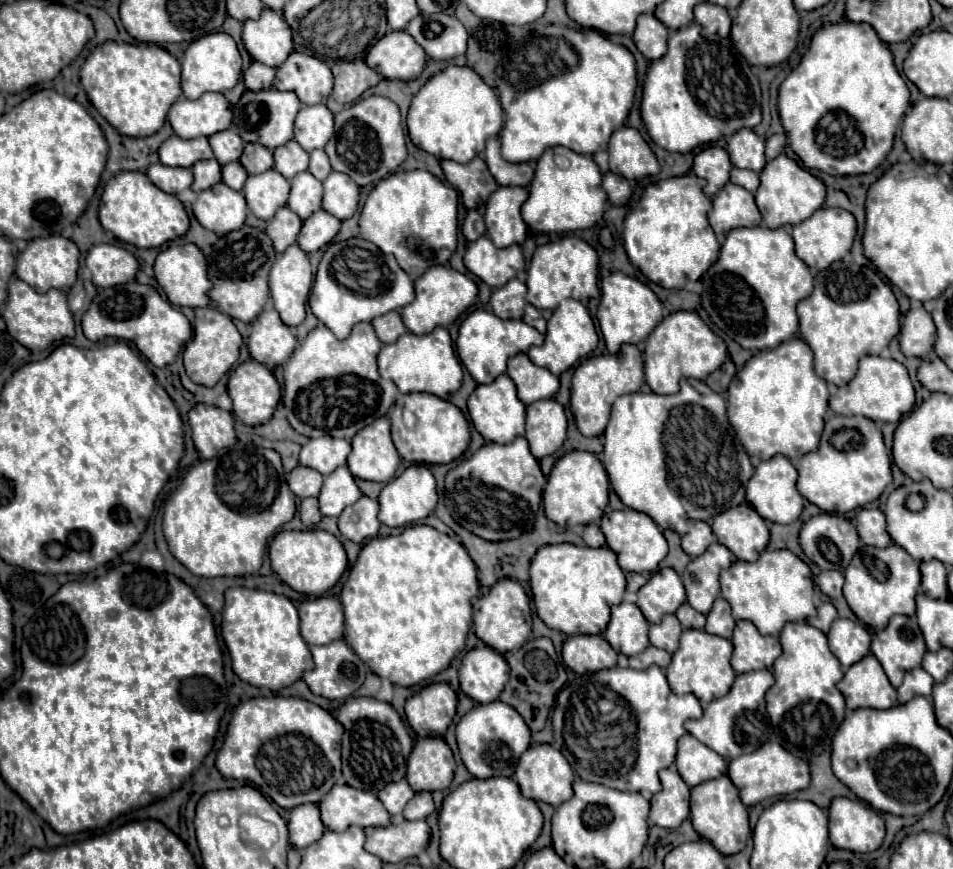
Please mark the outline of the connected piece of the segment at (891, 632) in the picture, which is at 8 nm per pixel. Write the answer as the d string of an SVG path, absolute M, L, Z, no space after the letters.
M903 614L893 616L887 628L879 630L871 642L871 652L881 662L893 686L901 684L907 670L921 664L925 650L927 648L917 626L917 618Z

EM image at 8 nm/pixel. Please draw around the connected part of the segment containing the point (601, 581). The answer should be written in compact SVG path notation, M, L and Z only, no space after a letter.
M569 542L539 548L531 560L529 576L539 618L549 628L565 634L603 634L611 608L623 600L627 584L611 548L589 548Z

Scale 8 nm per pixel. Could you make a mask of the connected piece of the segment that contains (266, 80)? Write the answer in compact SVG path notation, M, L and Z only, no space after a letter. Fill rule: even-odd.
M251 62L251 66L245 70L243 74L245 86L249 90L263 90L263 88L271 88L273 80L275 80L275 68L265 66L261 62Z

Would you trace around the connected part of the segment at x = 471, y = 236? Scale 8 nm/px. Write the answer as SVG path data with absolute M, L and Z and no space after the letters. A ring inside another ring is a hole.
M469 210L465 216L465 222L463 222L463 228L461 228L463 236L471 242L471 240L477 240L479 236L483 236L485 230L487 230L487 226L485 226L483 216L477 210Z

